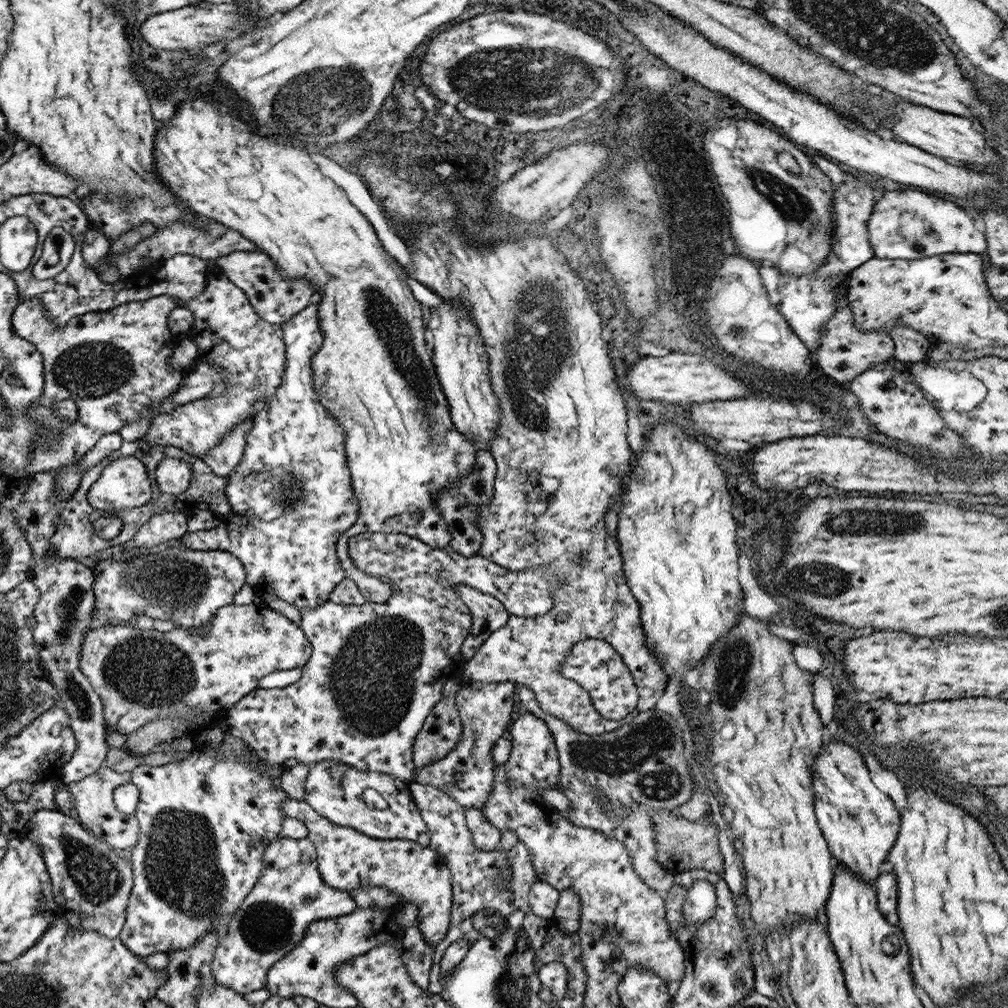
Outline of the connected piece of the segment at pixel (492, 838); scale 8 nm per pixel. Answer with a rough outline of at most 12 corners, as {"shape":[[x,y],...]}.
{"shape":[[478,810],[464,816],[476,849],[500,848],[501,833]]}

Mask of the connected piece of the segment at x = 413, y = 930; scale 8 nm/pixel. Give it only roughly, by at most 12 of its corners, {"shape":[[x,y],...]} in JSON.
{"shape":[[417,924],[405,928],[401,957],[411,979],[427,990],[435,946]]}

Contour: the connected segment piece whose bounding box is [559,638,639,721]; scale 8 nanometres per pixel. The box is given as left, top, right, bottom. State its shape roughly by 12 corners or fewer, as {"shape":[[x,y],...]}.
{"shape":[[577,642],[559,669],[606,720],[631,714],[639,692],[615,648]]}

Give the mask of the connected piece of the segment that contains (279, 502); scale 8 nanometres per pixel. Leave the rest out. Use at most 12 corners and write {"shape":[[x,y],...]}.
{"shape":[[319,296],[279,327],[286,370],[227,476],[223,550],[298,608],[346,574],[359,515],[320,404]]}

